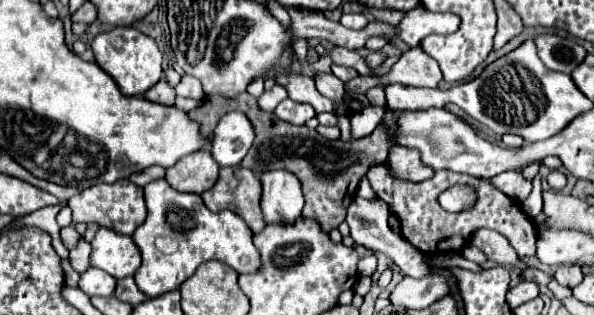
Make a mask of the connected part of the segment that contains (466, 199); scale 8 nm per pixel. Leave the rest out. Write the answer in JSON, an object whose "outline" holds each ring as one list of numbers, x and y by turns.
{"outline":[[451,186,439,194,439,204,447,212,463,212,473,208,477,202,477,192,473,186]]}

